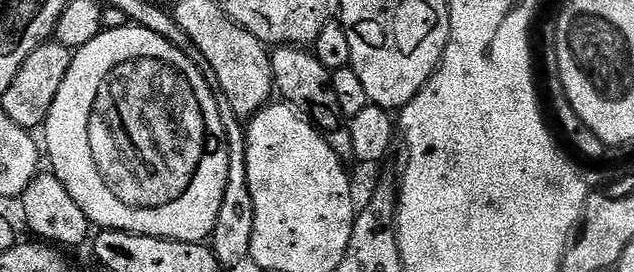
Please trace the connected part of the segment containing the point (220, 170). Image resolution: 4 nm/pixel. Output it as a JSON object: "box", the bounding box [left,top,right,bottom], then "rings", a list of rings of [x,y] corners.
{"box":[43,24,231,242],"rings":[[[130,24],[123,28],[115,28],[114,30],[102,29],[101,34],[95,36],[95,40],[91,40],[91,44],[83,44],[83,48],[79,48],[75,51],[73,59],[71,60],[71,68],[67,68],[67,76],[63,76],[63,84],[59,88],[59,96],[55,96],[55,104],[51,108],[49,117],[45,120],[43,127],[45,142],[43,138],[43,146],[47,151],[48,165],[49,162],[53,165],[50,166],[52,173],[57,175],[57,179],[63,184],[63,188],[67,188],[67,192],[71,192],[71,200],[75,200],[75,204],[79,204],[79,208],[83,208],[83,212],[89,217],[90,223],[92,223],[94,227],[100,228],[102,231],[122,230],[125,233],[142,234],[145,237],[170,238],[171,240],[179,240],[180,242],[205,242],[213,233],[215,220],[219,216],[219,204],[223,204],[223,192],[227,188],[231,134],[225,131],[225,121],[227,121],[226,115],[219,112],[219,104],[215,100],[215,96],[211,92],[207,80],[203,80],[199,68],[195,68],[195,64],[191,60],[187,60],[187,56],[183,56],[183,52],[179,52],[179,48],[175,48],[175,44],[163,40],[163,36],[159,36],[155,32],[151,32],[142,26]]]}

